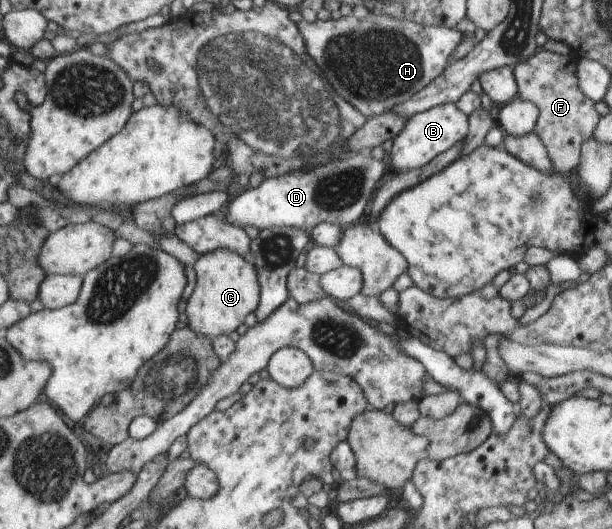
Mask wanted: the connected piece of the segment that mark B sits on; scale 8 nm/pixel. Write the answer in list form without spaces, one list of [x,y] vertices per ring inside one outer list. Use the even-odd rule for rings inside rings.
[[[443,103],[417,113],[404,124],[403,130],[393,139],[387,159],[396,172],[418,169],[429,164],[438,154],[464,141],[469,134],[469,117],[457,108],[456,103]]]

